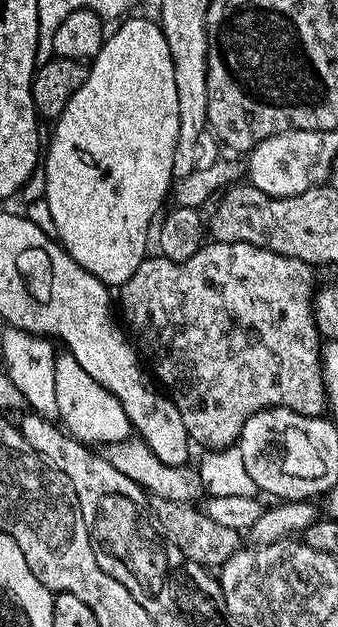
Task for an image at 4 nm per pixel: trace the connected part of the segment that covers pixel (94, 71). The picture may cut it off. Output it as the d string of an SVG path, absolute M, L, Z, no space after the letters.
M133 16L123 19L117 25L119 28L107 35L100 54L96 54L89 65L89 72L84 84L72 94L72 98L68 99L68 104L64 107L63 112L53 121L54 133L50 136L50 145L47 148L45 145L44 148L46 208L50 211L51 222L54 223L53 231L56 233L56 239L81 268L88 270L88 274L100 278L100 282L104 282L107 286L126 284L128 278L132 278L132 274L136 274L136 266L140 266L140 262L146 259L148 255L146 243L149 240L151 243L156 217L163 211L162 203L168 200L172 192L172 185L176 180L172 170L172 158L176 154L176 142L180 134L180 102L176 95L176 70L172 70L172 54L168 51L168 38L164 38L161 23L155 22L153 19L151 19L152 21L145 20L142 16Z

